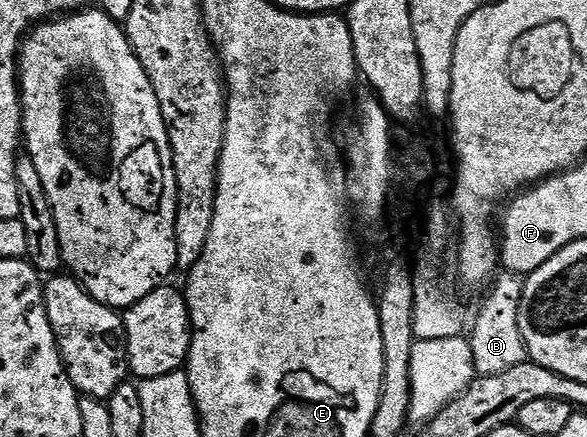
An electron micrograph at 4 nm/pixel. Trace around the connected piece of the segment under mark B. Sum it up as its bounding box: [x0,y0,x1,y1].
[470,272,527,376]

